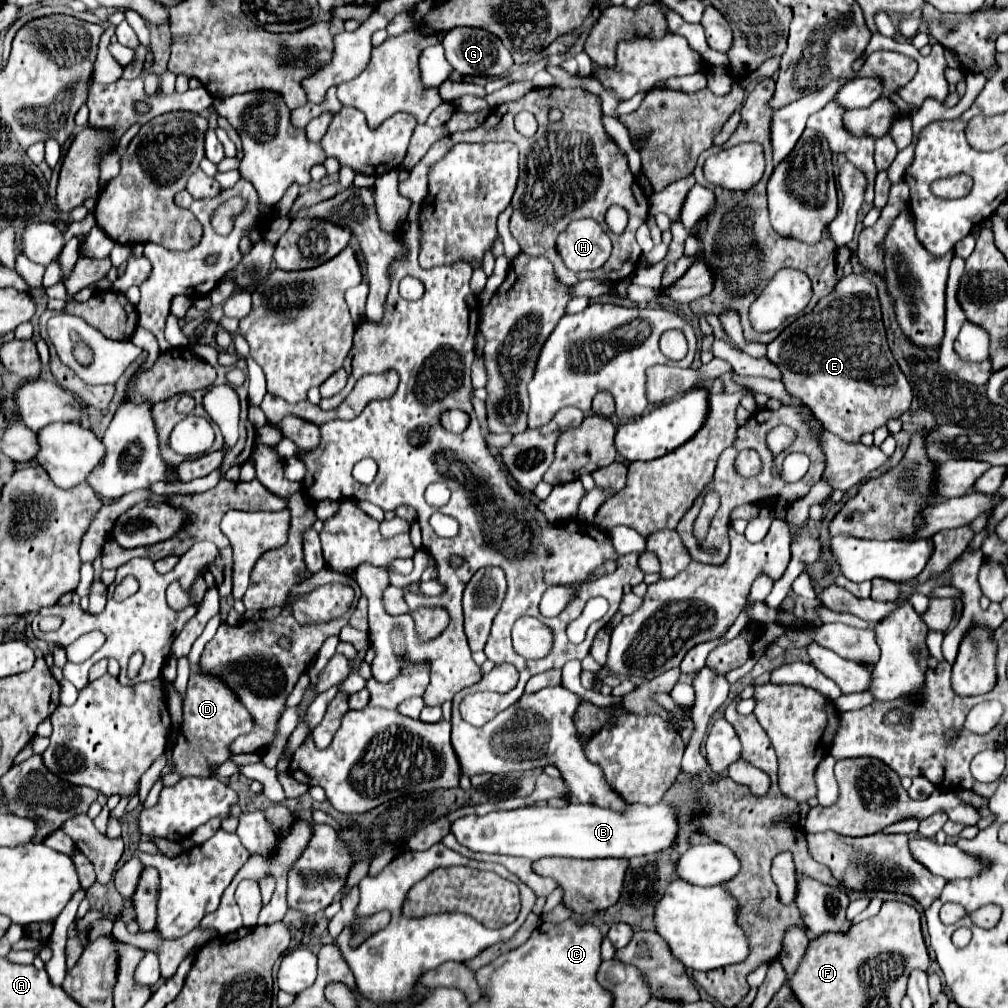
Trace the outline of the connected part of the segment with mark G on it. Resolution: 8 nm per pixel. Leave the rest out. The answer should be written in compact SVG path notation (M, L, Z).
M455 27L445 33L443 39L445 57L451 63L455 71L461 75L483 75L483 77L503 77L513 65L511 53L503 47L501 39L497 39L493 33L485 29L473 29L473 27Z

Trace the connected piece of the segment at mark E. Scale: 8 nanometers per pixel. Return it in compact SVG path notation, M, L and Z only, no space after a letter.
M851 273L839 279L835 289L823 297L811 313L797 317L767 345L767 357L781 369L787 393L801 399L825 429L845 443L859 443L863 433L883 427L889 417L903 415L913 399L913 389L893 359L885 339L877 287L865 275Z

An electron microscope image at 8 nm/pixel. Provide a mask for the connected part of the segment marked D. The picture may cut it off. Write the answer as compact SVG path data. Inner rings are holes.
M197 669L189 675L187 699L183 703L183 721L171 753L173 771L181 777L213 777L215 769L229 759L229 745L237 737L251 733L253 727L253 717L237 699L235 691L221 677Z

